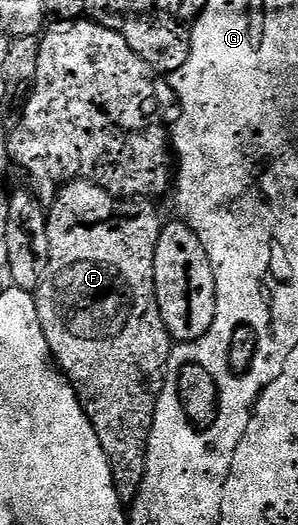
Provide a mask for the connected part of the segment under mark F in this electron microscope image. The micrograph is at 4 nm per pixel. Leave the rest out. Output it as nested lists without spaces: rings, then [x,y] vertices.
[[[74,179],[66,183],[56,192],[52,200],[53,208],[47,211],[49,228],[49,264],[47,273],[35,287],[37,312],[43,333],[47,337],[49,354],[55,360],[62,375],[72,383],[77,391],[81,407],[87,413],[95,433],[99,437],[99,445],[103,445],[103,453],[107,453],[107,461],[111,465],[111,473],[115,481],[115,489],[119,493],[122,503],[129,505],[137,497],[141,488],[143,473],[147,469],[147,449],[149,448],[149,434],[153,428],[153,414],[165,384],[165,370],[169,368],[169,355],[175,346],[175,341],[169,336],[167,325],[163,325],[163,313],[159,309],[159,301],[155,293],[155,245],[159,245],[159,233],[163,226],[163,218],[157,212],[157,207],[149,197],[118,197],[106,187],[100,187],[88,179]]]

